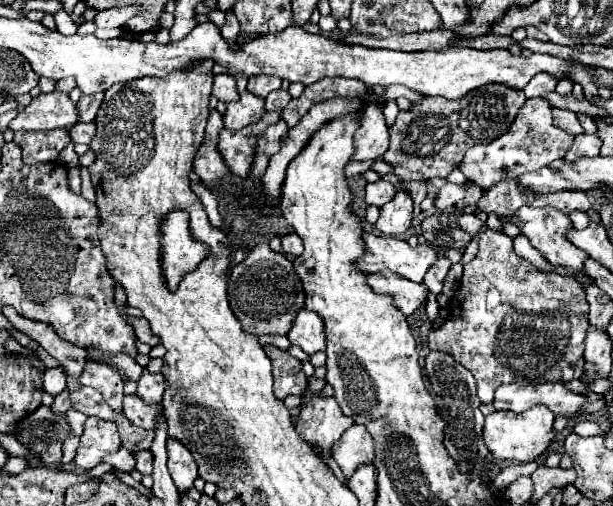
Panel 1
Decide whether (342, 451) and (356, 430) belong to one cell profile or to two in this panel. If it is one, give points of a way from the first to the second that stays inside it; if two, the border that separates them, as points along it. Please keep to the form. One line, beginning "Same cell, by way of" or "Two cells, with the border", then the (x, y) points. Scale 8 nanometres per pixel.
Same cell, by way of (352, 441)

